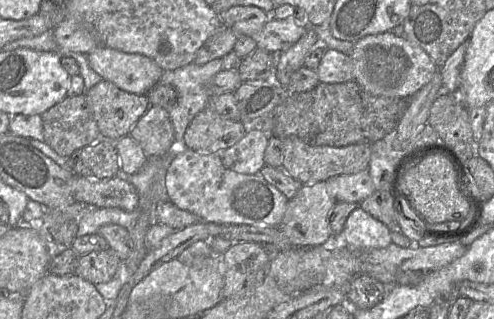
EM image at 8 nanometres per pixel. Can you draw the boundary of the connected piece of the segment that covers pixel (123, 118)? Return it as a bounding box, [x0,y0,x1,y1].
[84,79,151,141]

